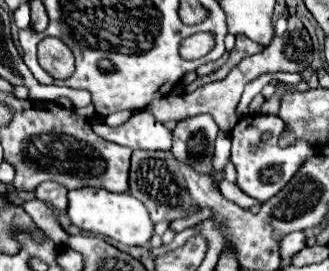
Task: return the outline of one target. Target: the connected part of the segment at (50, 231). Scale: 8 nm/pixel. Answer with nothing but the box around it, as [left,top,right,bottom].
[24,199,68,247]

